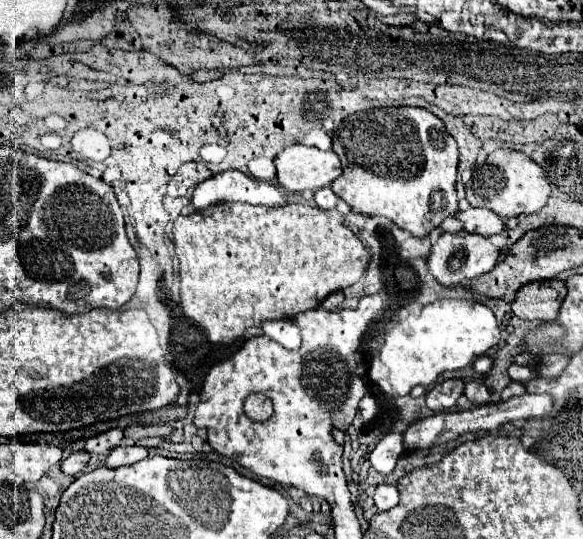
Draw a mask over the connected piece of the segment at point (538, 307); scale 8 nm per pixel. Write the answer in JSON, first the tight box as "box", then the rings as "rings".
{"box":[512,280,566,322],"rings":[[[538,280],[524,284],[512,302],[512,312],[522,320],[554,322],[558,318],[560,304],[566,298],[564,280]]]}

